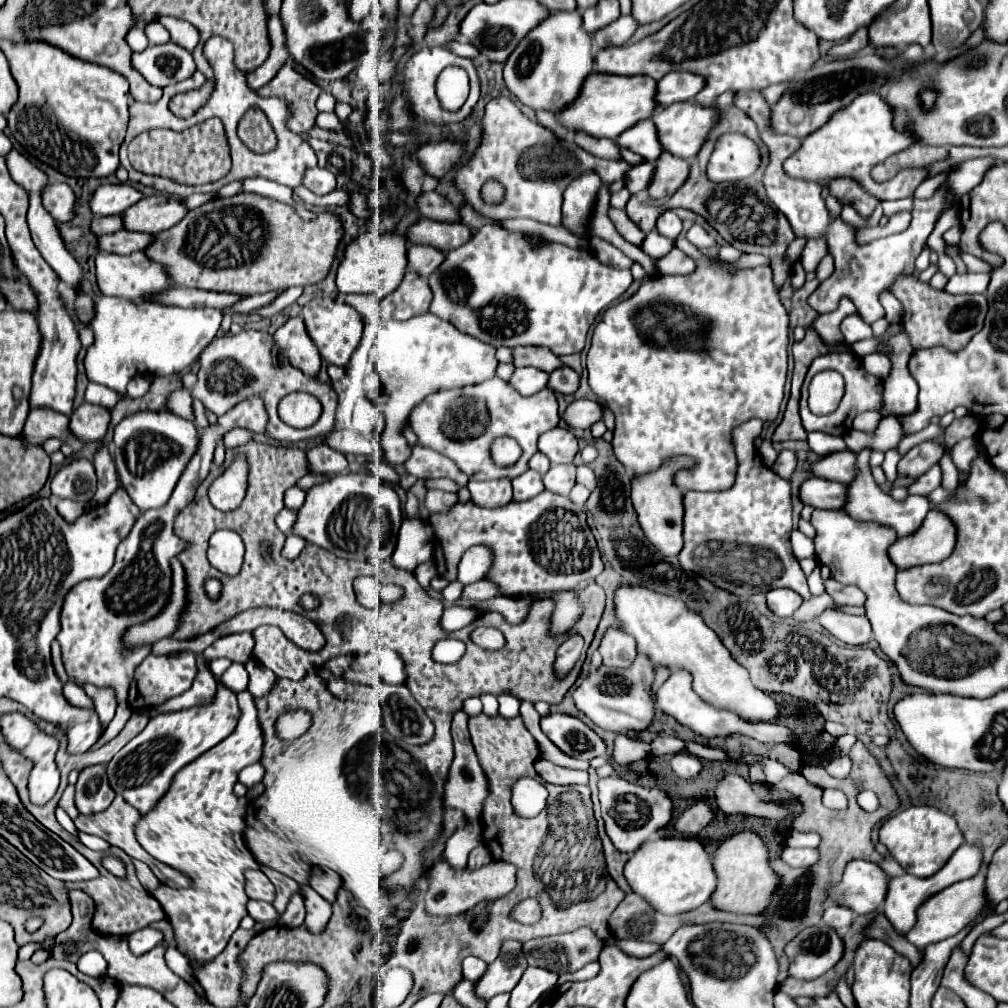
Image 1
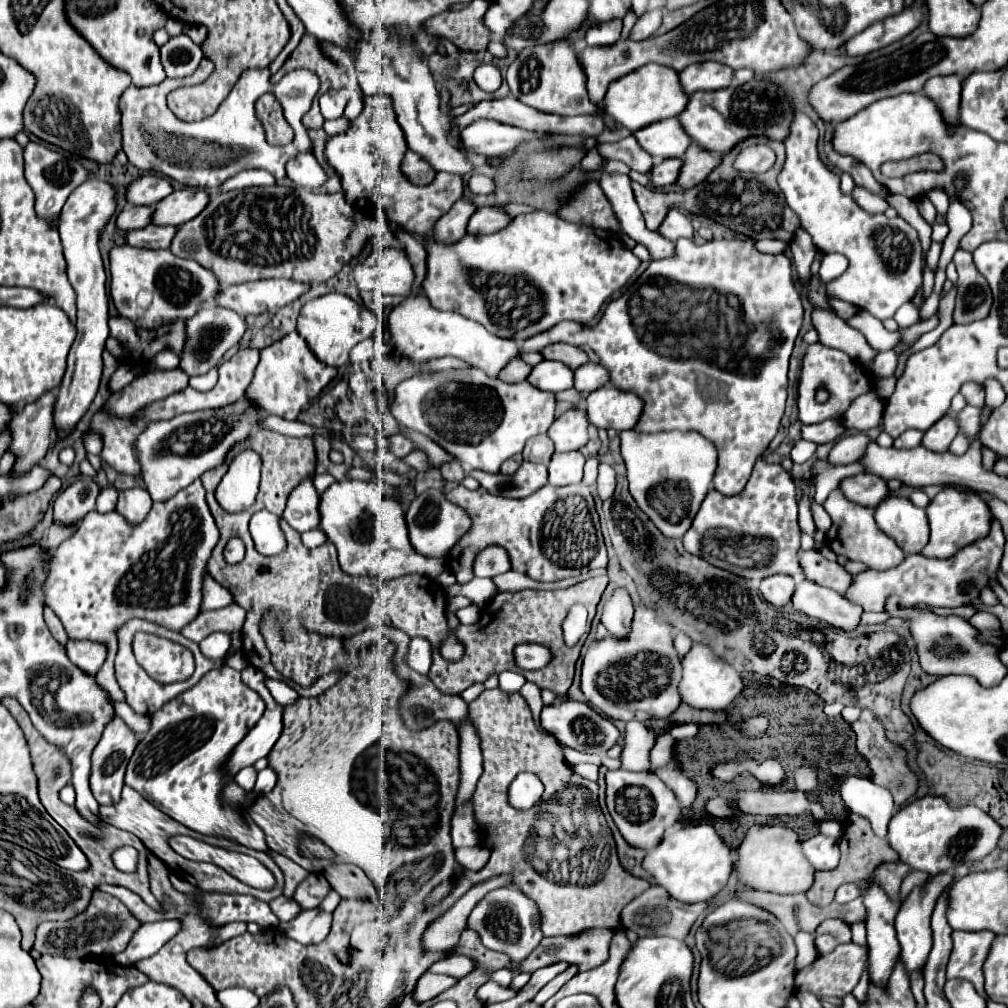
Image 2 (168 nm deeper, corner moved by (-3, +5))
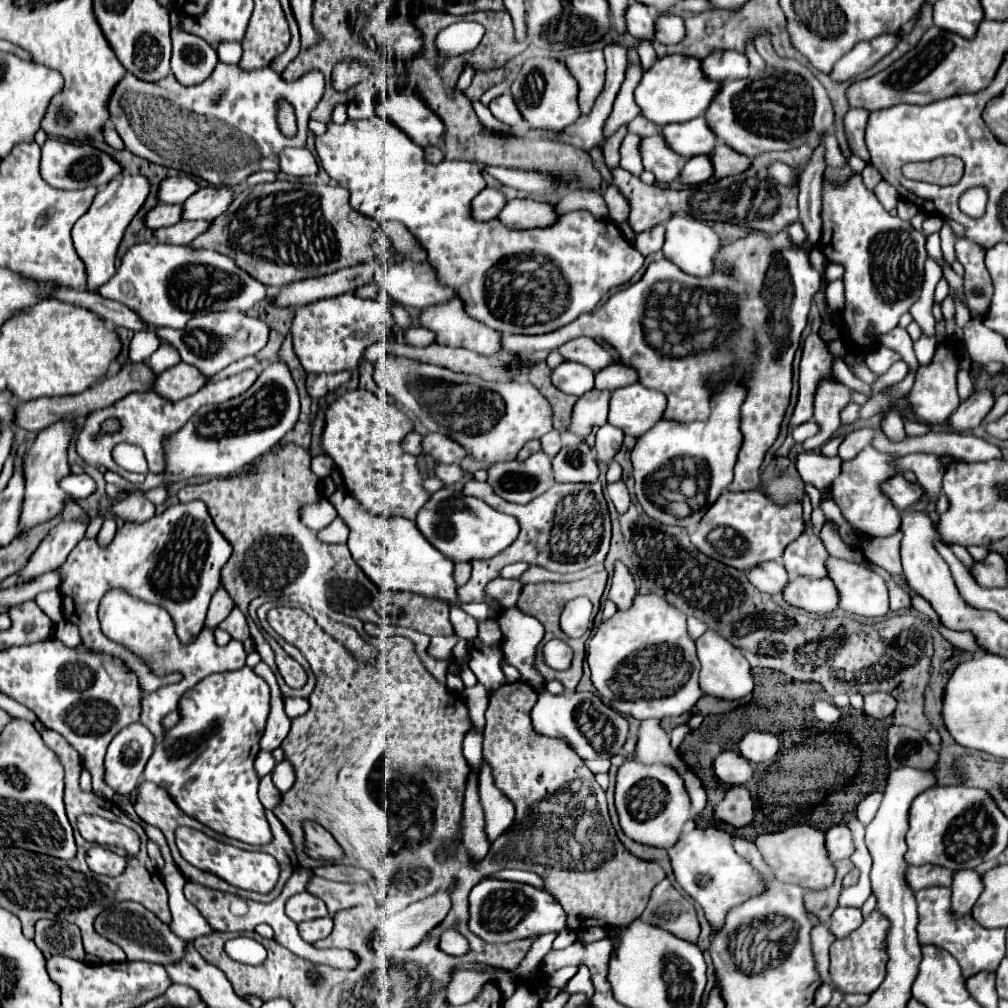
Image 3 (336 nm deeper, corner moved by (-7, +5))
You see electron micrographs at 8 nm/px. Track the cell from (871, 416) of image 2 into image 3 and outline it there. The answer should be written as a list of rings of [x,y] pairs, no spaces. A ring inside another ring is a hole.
[[[849,403],[843,411],[841,411],[841,421],[843,423],[853,423],[857,417],[859,417],[859,411],[861,411],[861,405],[857,405],[857,403]]]

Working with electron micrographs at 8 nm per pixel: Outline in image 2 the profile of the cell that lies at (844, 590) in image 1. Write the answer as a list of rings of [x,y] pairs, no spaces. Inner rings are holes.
[[[815,547],[809,551],[799,551],[797,559],[803,569],[805,579],[811,579],[829,589],[841,591],[841,595],[847,591],[847,587],[851,583],[851,575],[839,563],[825,559]]]

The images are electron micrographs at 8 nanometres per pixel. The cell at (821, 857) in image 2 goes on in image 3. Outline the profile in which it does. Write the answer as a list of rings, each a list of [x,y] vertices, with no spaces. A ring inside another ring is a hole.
[[[835,825],[825,833],[825,849],[829,849],[829,859],[841,861],[853,853],[851,831],[845,825]]]

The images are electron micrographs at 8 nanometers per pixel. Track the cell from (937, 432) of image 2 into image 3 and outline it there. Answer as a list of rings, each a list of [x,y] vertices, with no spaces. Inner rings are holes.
[[[975,391],[967,401],[963,401],[957,411],[949,417],[949,425],[953,431],[963,433],[981,423],[987,411],[993,407],[993,395],[989,391]]]

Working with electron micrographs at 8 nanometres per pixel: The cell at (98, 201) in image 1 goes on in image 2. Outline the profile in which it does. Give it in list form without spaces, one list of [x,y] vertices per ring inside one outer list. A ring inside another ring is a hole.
[[[145,175],[131,183],[127,199],[135,205],[157,205],[169,193],[173,193],[173,185],[167,179],[159,175]]]

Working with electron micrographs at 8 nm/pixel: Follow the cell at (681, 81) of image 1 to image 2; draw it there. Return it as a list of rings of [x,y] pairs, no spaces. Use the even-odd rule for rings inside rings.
[[[693,63],[685,67],[681,75],[681,85],[685,93],[693,91],[715,91],[729,87],[733,83],[733,69],[725,67],[723,63]]]

